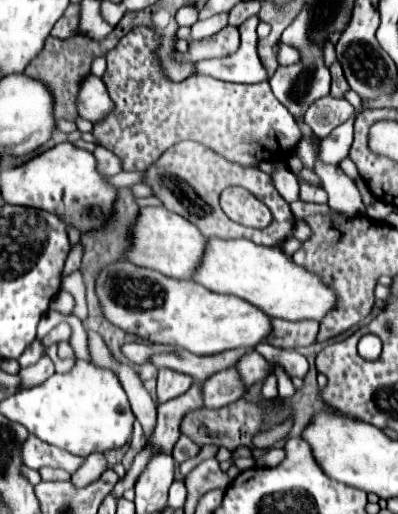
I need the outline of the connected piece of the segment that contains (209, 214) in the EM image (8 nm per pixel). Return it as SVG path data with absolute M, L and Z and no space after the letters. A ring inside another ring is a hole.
M188 140L188 142L180 142L180 144L174 144L172 148L168 148L146 170L144 182L148 186L152 186L154 194L164 202L164 206L168 210L172 210L172 212L184 216L186 220L190 220L192 224L196 224L202 230L202 234L208 238L222 238L222 240L248 238L254 244L262 244L262 246L278 244L280 246L284 242L284 236L292 230L290 206L276 192L272 178L268 174L264 174L258 168L242 168L240 164L232 164L230 160L224 160L224 156L220 156L218 152L212 152L210 148L206 148L200 142ZM228 186L242 186L242 188L250 190L258 200L262 200L270 208L274 222L264 230L254 230L254 228L246 228L246 226L232 222L218 206L218 196Z

